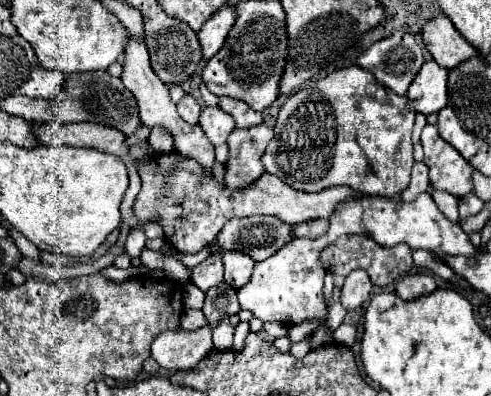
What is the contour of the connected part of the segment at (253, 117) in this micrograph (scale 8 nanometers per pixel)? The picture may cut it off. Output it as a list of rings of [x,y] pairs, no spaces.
[[[220,98],[220,104],[218,104],[224,112],[228,112],[234,122],[236,122],[236,128],[250,128],[250,126],[256,126],[262,122],[262,114],[260,112],[254,112],[246,102],[242,100],[234,100],[234,98]]]

